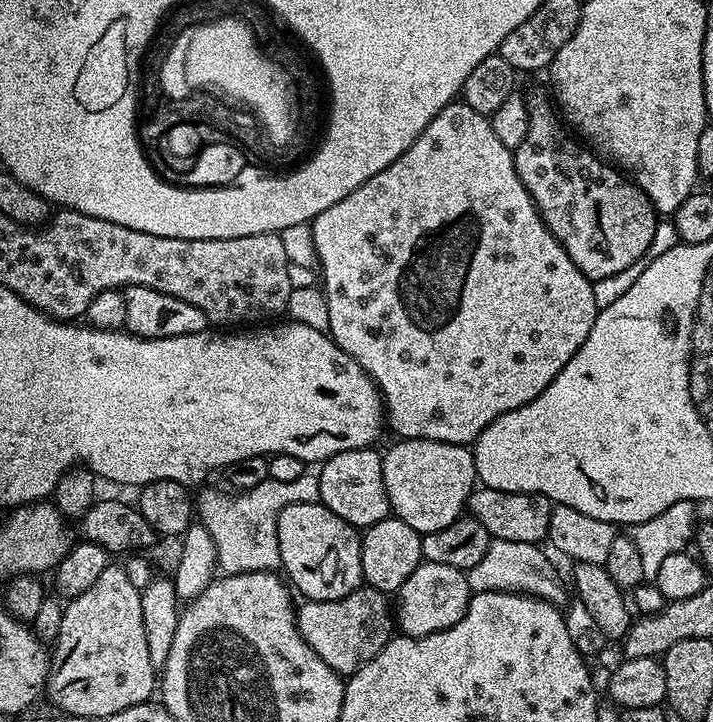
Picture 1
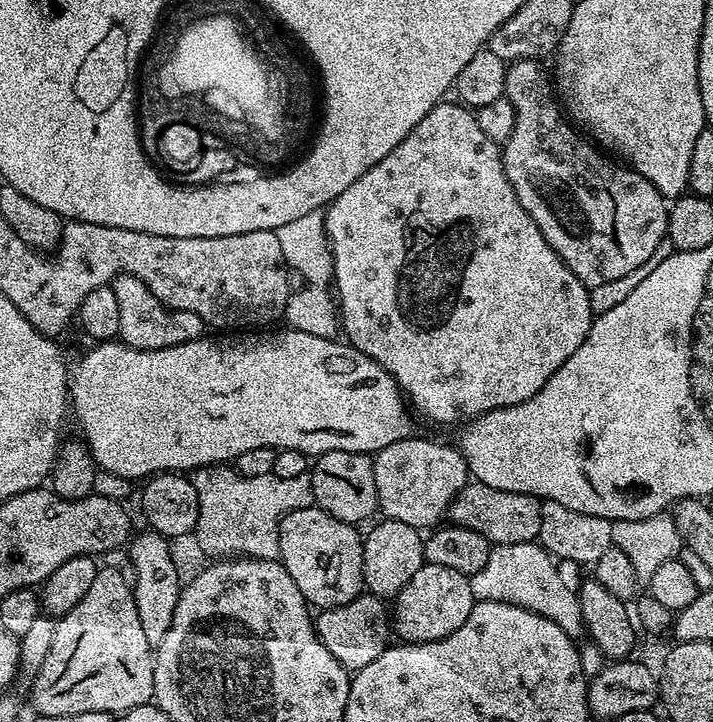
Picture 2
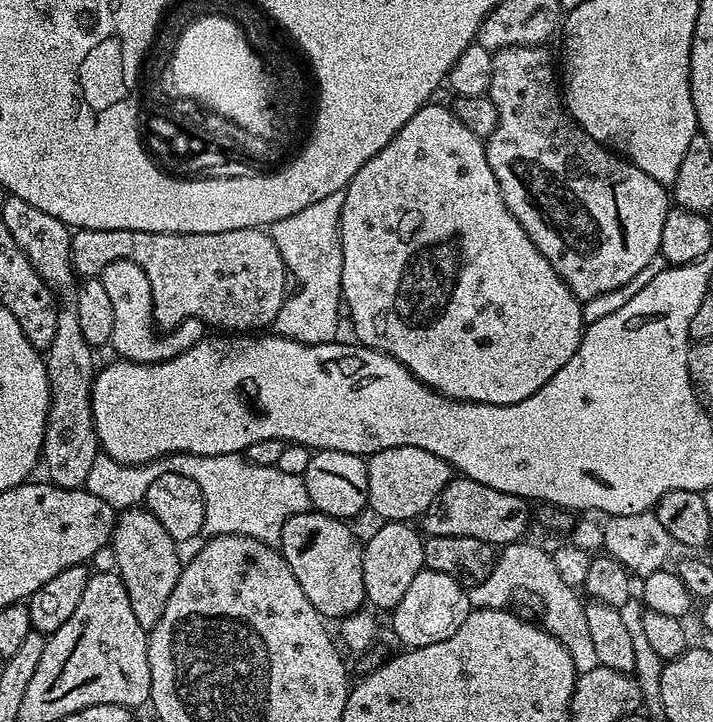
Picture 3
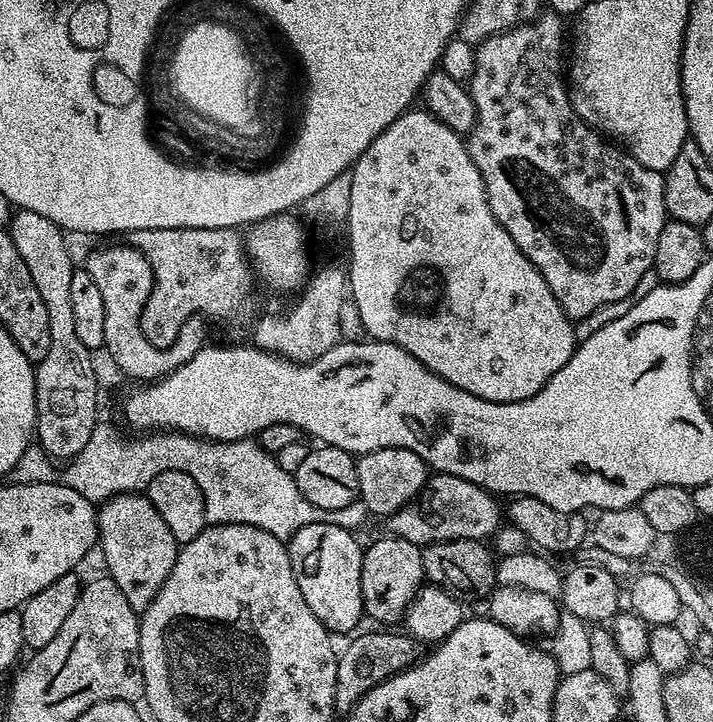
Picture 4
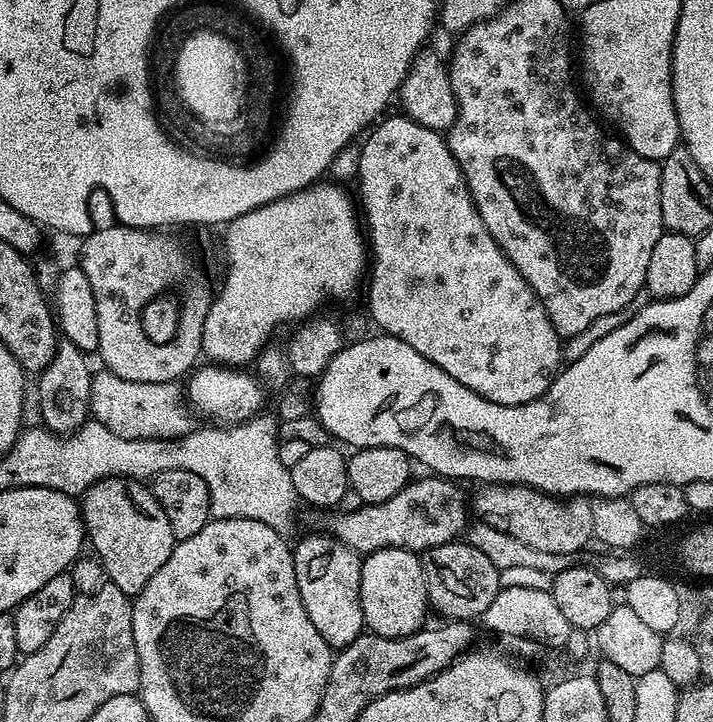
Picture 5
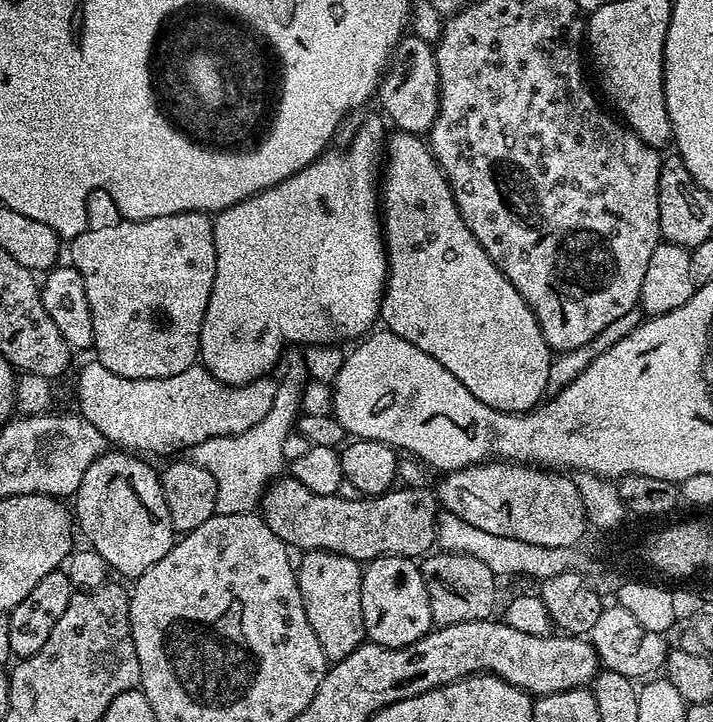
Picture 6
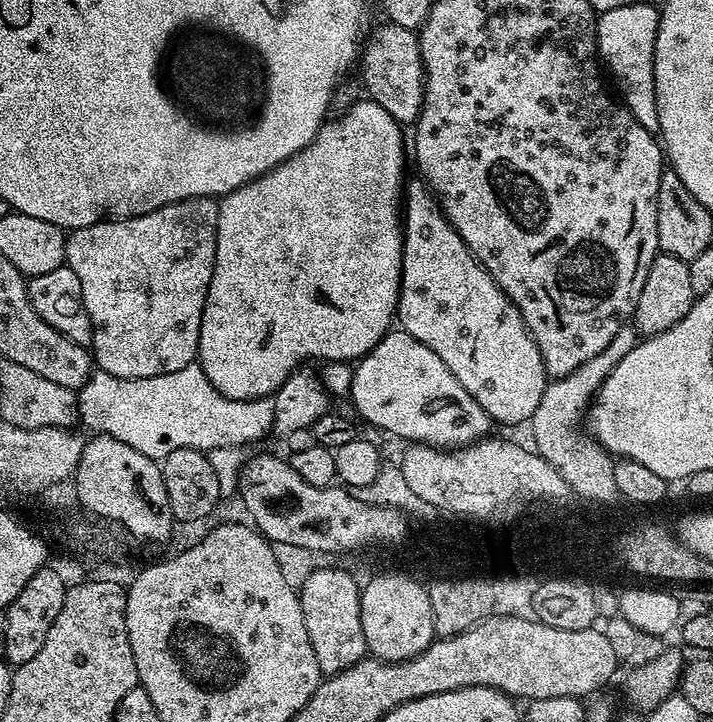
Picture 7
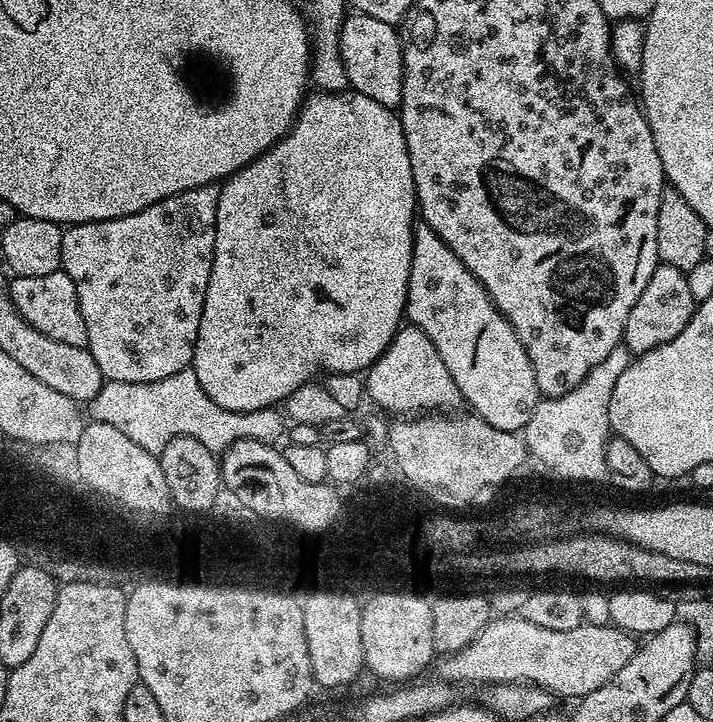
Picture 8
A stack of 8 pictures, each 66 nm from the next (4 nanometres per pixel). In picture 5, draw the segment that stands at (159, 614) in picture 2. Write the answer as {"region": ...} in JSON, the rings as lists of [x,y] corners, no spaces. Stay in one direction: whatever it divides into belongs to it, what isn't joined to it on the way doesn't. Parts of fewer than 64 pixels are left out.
{"region":[[[107,476],[90,486],[82,497],[82,515],[87,543],[100,555],[107,583],[118,586],[129,598],[135,598],[158,574],[177,542],[170,530],[170,518],[158,506],[151,487],[131,476]]]}

